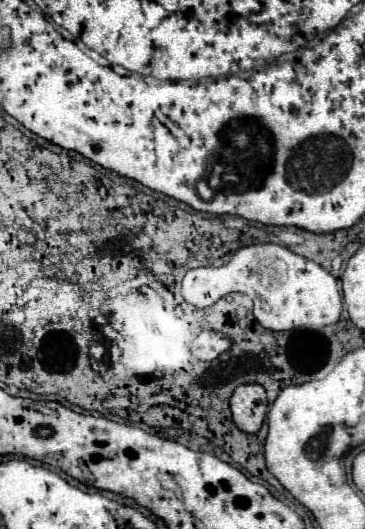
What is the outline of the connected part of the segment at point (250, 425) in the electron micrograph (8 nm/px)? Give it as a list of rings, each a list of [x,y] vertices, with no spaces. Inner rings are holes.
[[[239,385],[231,397],[233,423],[245,433],[257,433],[267,411],[267,395],[261,385]]]

